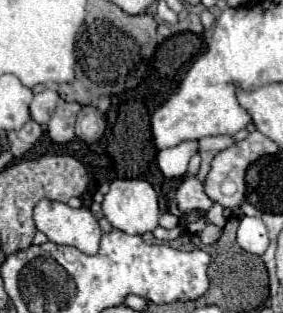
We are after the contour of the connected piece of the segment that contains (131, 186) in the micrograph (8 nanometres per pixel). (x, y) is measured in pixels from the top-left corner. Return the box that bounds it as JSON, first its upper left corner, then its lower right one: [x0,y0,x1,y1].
[103,179,159,235]

